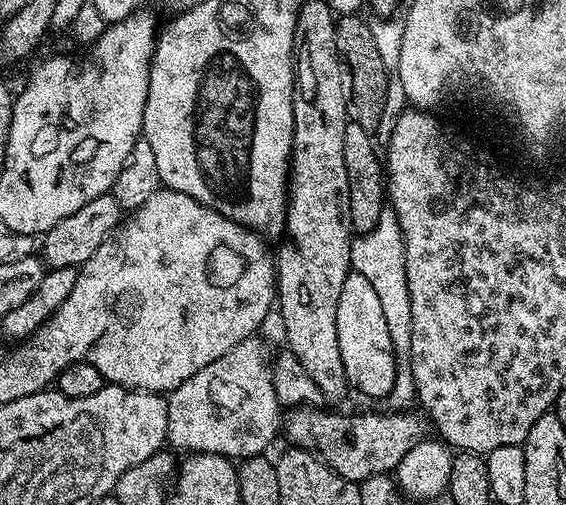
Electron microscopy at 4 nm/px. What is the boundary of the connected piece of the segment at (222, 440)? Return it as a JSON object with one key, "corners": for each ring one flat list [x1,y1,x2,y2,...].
{"corners":[[254,336,235,344,227,356,199,368,167,398,168,445,174,451,222,454,230,460,265,454,283,426,283,407,275,394,269,350]]}

